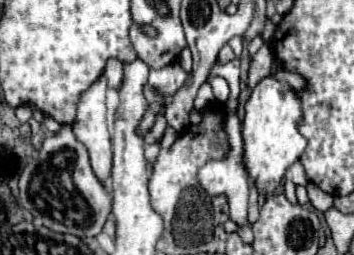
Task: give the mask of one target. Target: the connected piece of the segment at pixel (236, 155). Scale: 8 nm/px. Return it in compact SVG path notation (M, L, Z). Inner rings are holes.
M241 36L233 37L229 41L229 45L232 47L236 61L230 61L228 65L214 65L212 67L212 75L222 75L228 85L230 85L230 97L228 97L228 109L226 109L226 133L228 133L228 139L230 139L230 153L226 159L220 159L220 161L208 161L200 171L198 171L198 181L200 181L200 187L208 193L208 195L226 195L228 197L228 203L230 203L230 219L242 227L242 225L250 225L248 221L248 173L242 165L242 135L240 135L240 117L238 117L238 105L240 95L240 56L243 50L244 44Z

